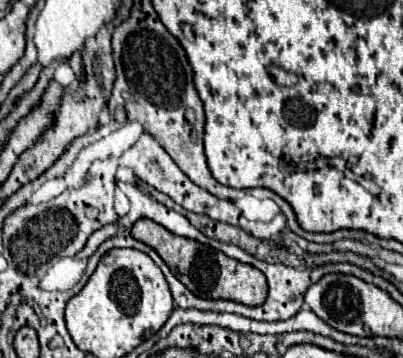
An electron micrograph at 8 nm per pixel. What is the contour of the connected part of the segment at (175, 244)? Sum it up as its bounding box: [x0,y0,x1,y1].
[131,219,267,305]

